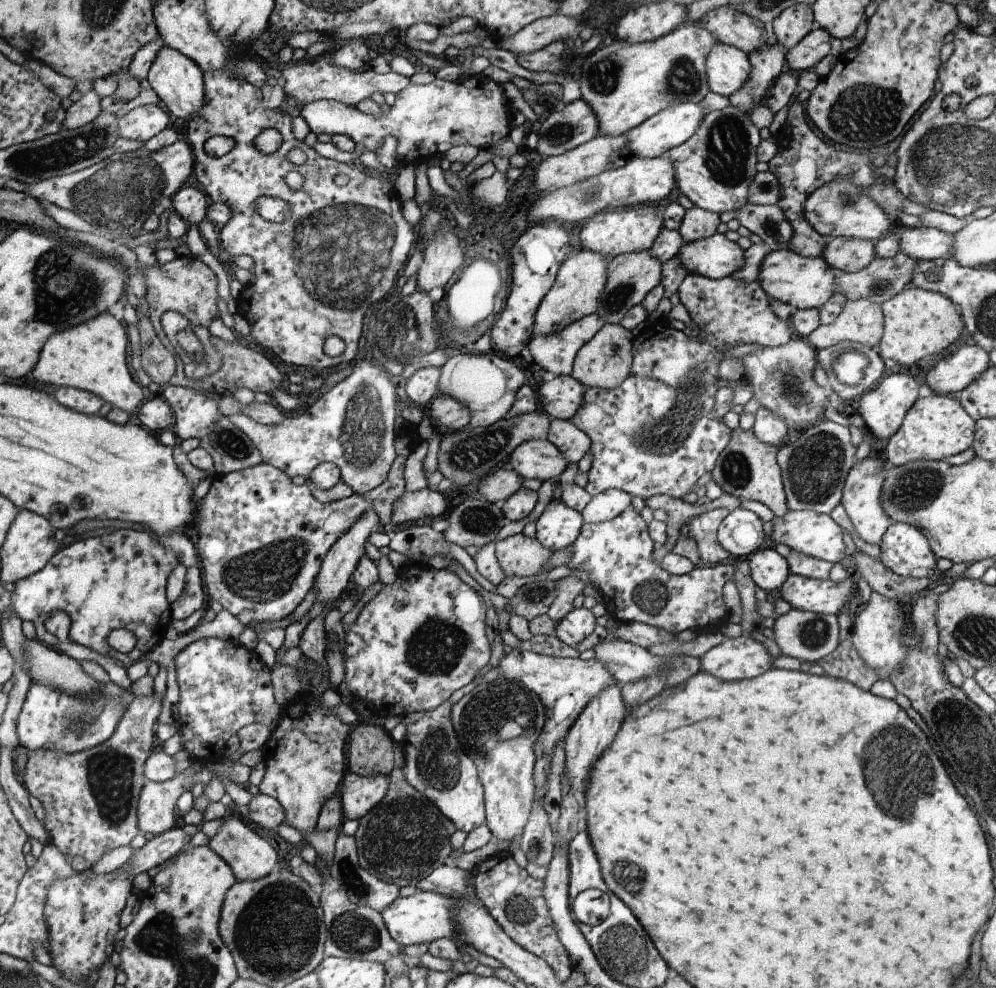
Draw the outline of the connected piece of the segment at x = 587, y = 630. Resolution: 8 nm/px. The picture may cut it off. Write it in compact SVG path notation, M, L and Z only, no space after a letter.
M573 608L555 628L555 636L570 647L576 647L578 643L586 639L596 628L596 618L591 610L586 608Z

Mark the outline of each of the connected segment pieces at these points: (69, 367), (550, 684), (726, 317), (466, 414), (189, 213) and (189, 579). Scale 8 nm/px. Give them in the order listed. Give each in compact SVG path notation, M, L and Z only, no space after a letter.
M104 312L102 316L92 318L84 324L52 334L52 338L48 338L43 347L39 364L31 374L34 379L44 384L72 386L84 392L92 392L127 414L138 412L144 400L144 392L130 374L126 350L128 338L124 326L112 314Z
M513 649L510 654L504 654L498 662L500 677L510 681L522 682L529 690L532 690L542 702L545 708L546 722L544 731L535 743L535 796L544 798L548 792L548 772L550 772L550 760L554 754L554 748L560 740L564 740L568 730L578 721L578 717L587 708L588 702L608 690L612 684L618 684L612 672L604 662L596 658L580 660L580 658L554 658L552 656L540 656L530 650Z
M689 274L678 293L680 303L686 307L694 324L704 329L704 340L699 342L696 337L687 337L684 332L675 330L662 313L659 314L650 320L646 330L634 338L634 365L628 378L610 390L588 387L582 408L571 419L591 438L592 448L588 455L592 458L592 466L585 489L592 497L616 488L644 500L658 495L684 500L686 492L694 489L696 480L715 469L718 454L723 453L731 441L730 428L721 418L712 418L719 363L724 359L724 350L741 343L778 347L792 338L792 322L780 320L772 312L771 299L762 290L758 280L748 284L733 275L712 280Z
M444 394L436 396L425 411L430 416L435 430L443 435L465 428L472 416L466 404Z
M190 182L173 195L169 205L191 226L200 224L206 218L208 198L198 188L194 188L194 182Z
M190 566L186 571L186 586L184 592L172 604L172 616L178 620L186 620L204 604L204 586L202 572L198 566Z

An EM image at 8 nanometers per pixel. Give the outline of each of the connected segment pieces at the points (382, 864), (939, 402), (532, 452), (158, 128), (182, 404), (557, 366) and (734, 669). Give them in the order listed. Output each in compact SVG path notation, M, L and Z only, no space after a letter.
M396 768L389 776L388 793L383 801L359 820L360 826L354 838L359 854L359 864L372 872L376 878L385 883L395 883L398 887L416 885L427 878L439 866L445 864L447 857L452 852L450 836L455 832L455 823L451 821L427 796L420 794L415 787L407 782L403 770Z
M930 394L920 398L905 415L896 434L887 442L883 459L889 466L904 466L908 462L943 461L972 447L976 432L976 421L962 408L962 404L944 394Z
M528 440L512 454L507 466L516 470L524 479L538 479L542 482L550 478L560 478L568 466L568 460L554 443L545 440Z
M156 104L133 108L119 119L119 137L149 142L168 126L168 114Z
M168 384L161 396L174 410L176 428L173 432L180 442L190 438L208 438L214 424L222 418L218 404L200 391Z
M594 313L572 322L567 329L560 330L560 333L533 337L529 346L532 363L553 372L556 377L571 375L579 351L603 329L605 324L599 314Z
M742 635L730 638L700 657L700 672L724 680L744 680L760 676L773 668L773 657L765 648L763 638Z

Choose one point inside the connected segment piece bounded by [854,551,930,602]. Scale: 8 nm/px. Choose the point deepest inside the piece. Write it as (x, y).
(883, 581)

